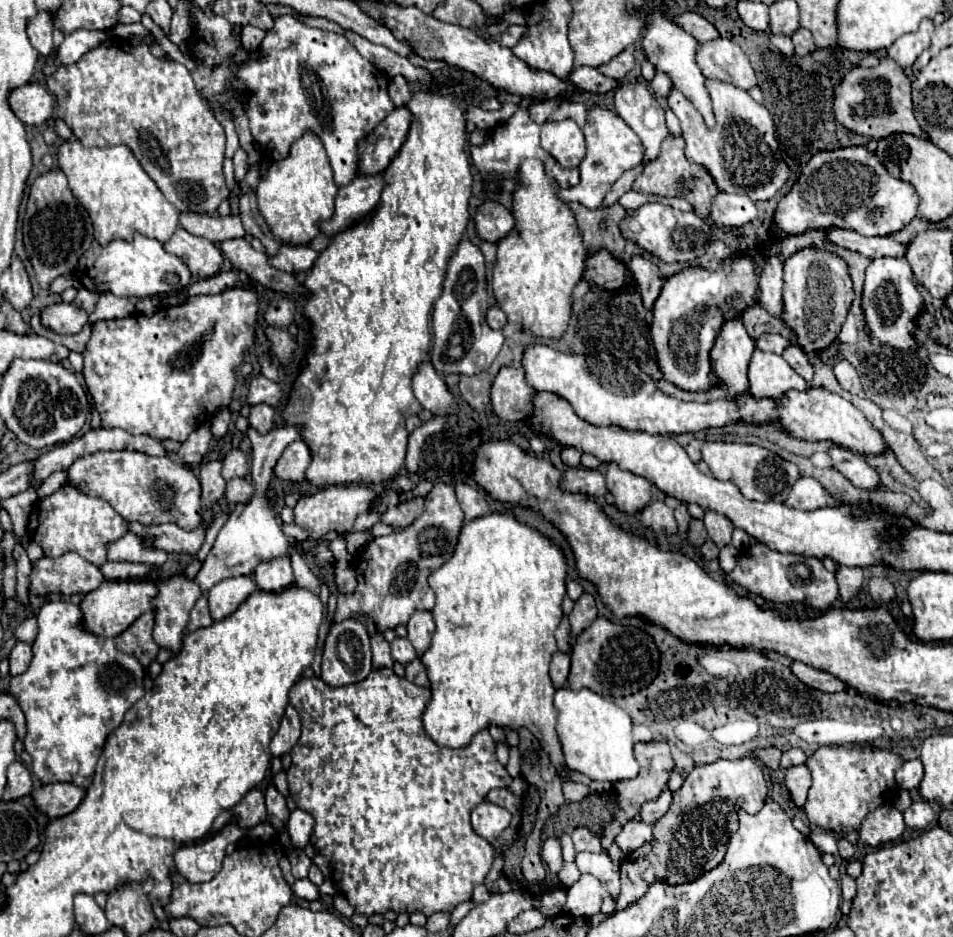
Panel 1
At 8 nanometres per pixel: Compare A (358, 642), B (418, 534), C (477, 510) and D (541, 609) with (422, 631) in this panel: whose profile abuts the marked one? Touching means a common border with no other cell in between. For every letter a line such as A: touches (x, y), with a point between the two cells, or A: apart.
A: apart
B: touches (415, 612)
C: apart
D: touches (433, 632)

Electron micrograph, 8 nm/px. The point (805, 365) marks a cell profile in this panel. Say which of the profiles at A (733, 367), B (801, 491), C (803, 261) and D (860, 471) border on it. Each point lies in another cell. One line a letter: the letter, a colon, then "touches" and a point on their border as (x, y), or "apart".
A: apart
B: apart
C: touches (803, 350)
D: apart

